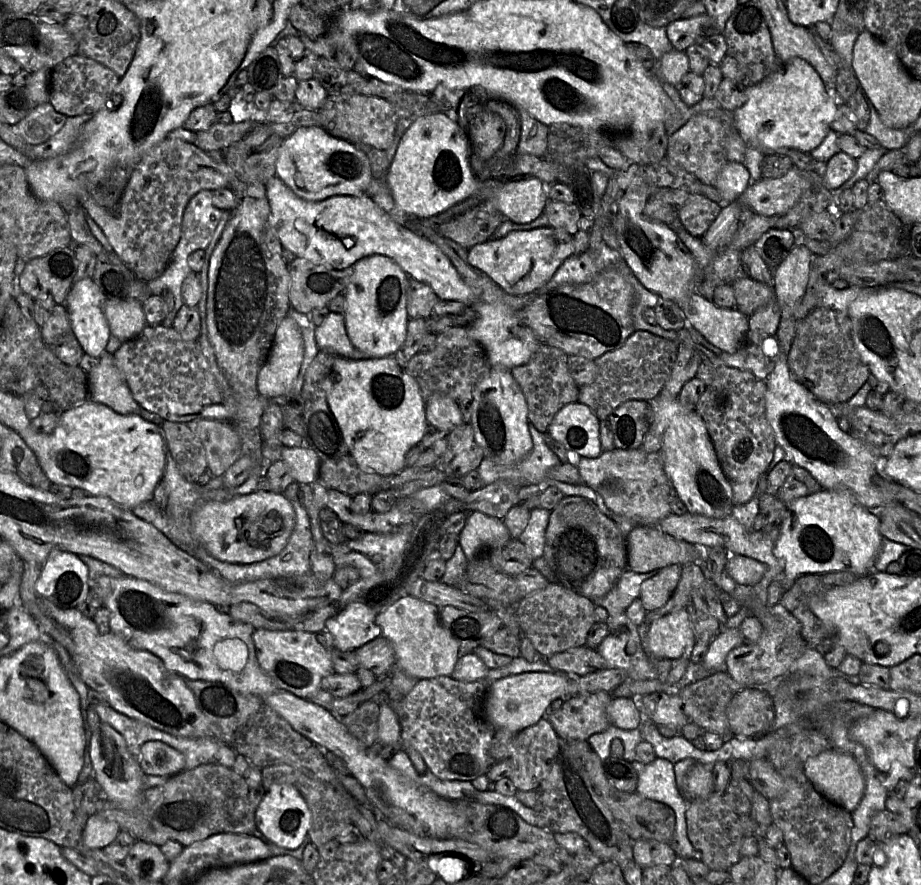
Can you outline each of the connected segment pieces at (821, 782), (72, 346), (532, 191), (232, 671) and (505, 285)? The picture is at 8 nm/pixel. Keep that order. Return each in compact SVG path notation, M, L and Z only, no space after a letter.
M829 749L807 759L804 772L815 788L829 801L848 812L859 805L865 780L855 758Z
M55 305L40 331L44 343L62 362L79 366L84 351L72 330L65 305Z
M533 177L515 179L495 196L495 205L504 219L527 224L538 218L547 202L546 185Z
M127 575L119 578L101 576L92 583L92 588L110 613L111 632L123 638L131 647L158 657L170 672L189 680L219 682L241 693L261 698L278 691L273 680L258 663L253 642L255 628L252 625L234 620L212 603L169 592Z
M551 227L512 231L501 238L491 238L467 250L468 263L487 275L506 293L520 296L535 294L548 282L561 264L574 254L574 236Z

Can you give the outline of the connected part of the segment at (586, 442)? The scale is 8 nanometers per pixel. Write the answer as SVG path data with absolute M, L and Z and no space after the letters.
M581 402L564 406L553 418L547 434L569 452L569 463L602 454L599 419Z

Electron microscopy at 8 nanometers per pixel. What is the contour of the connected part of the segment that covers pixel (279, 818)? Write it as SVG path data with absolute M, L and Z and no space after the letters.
M275 784L266 791L256 808L255 823L265 838L281 848L295 850L308 837L311 813L304 798L295 787L289 784Z

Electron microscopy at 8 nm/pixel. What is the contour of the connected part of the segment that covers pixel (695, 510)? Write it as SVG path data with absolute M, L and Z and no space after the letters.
M659 395L648 402L652 411L651 429L661 437L664 470L674 493L691 514L716 519L730 516L735 505L731 486L723 473L702 417L696 410L685 408L677 399L662 398Z

